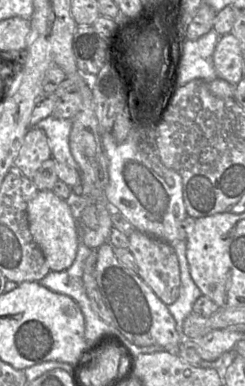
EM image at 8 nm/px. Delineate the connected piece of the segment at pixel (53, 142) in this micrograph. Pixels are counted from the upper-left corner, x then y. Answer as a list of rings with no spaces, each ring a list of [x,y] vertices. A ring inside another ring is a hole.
[[[47,117],[37,123],[37,128],[43,130],[48,138],[52,158],[80,173],[80,167],[74,160],[69,147],[69,135],[72,120]]]

